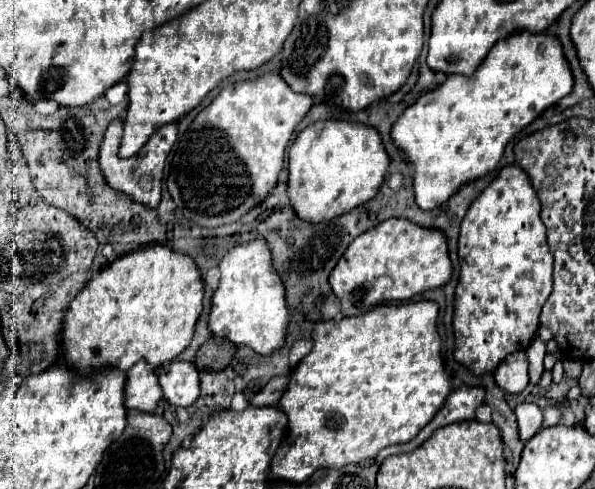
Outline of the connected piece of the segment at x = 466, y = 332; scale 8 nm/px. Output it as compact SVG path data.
M506 165L500 175L478 195L470 205L462 227L458 253L462 259L460 281L454 301L454 335L456 359L464 363L474 375L488 373L500 361L514 353L524 351L536 335L538 315L552 291L552 253L546 243L546 227L540 219L540 201L532 189L530 177L516 165Z

